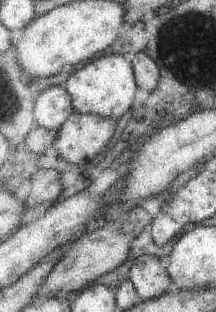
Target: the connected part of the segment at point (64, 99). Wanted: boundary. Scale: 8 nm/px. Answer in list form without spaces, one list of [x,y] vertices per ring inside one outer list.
[[[52,85],[36,97],[33,104],[33,122],[35,126],[56,131],[73,111],[65,89]]]

